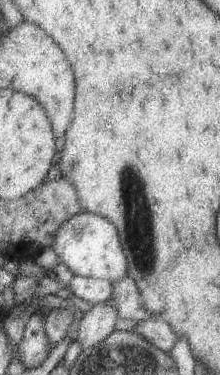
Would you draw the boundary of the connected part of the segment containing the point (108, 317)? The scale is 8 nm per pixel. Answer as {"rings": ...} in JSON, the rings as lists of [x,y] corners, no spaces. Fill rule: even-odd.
{"rings":[[[106,301],[94,303],[93,308],[85,312],[80,321],[80,334],[76,341],[80,342],[82,351],[108,338],[116,330],[115,324],[118,319],[118,308],[115,305],[107,305]]]}

